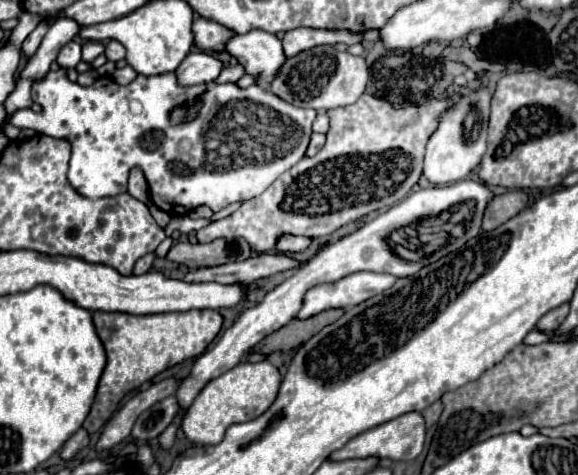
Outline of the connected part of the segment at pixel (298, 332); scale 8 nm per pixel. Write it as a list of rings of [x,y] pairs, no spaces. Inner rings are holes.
[[[337,308],[337,310],[321,312],[321,314],[311,316],[307,320],[293,318],[287,326],[275,330],[267,338],[263,338],[257,346],[253,346],[251,352],[257,352],[257,354],[265,354],[267,356],[271,352],[289,352],[289,350],[295,350],[303,342],[307,342],[307,338],[311,338],[319,330],[323,330],[323,326],[327,326],[331,322],[337,322],[341,318],[341,314],[343,314],[343,310]]]

